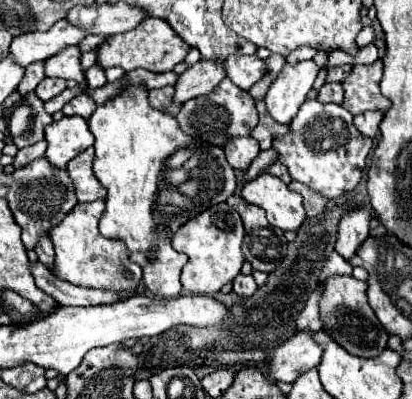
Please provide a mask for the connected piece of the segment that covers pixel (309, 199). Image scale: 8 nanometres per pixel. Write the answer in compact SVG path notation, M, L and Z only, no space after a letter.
M291 181L291 183L289 183L289 189L295 191L295 193L299 193L299 195L303 197L303 207L305 207L307 217L315 217L317 213L323 213L323 211L325 211L327 199L321 199L321 195L309 191L309 187L303 187L301 183Z

